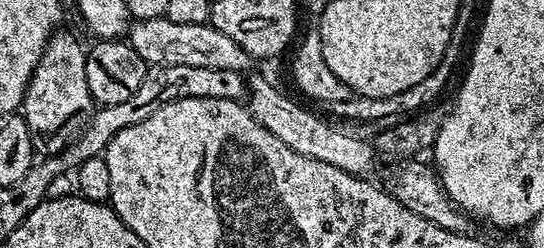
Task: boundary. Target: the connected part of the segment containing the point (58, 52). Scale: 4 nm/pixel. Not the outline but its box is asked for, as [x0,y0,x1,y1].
[22,31,93,142]

